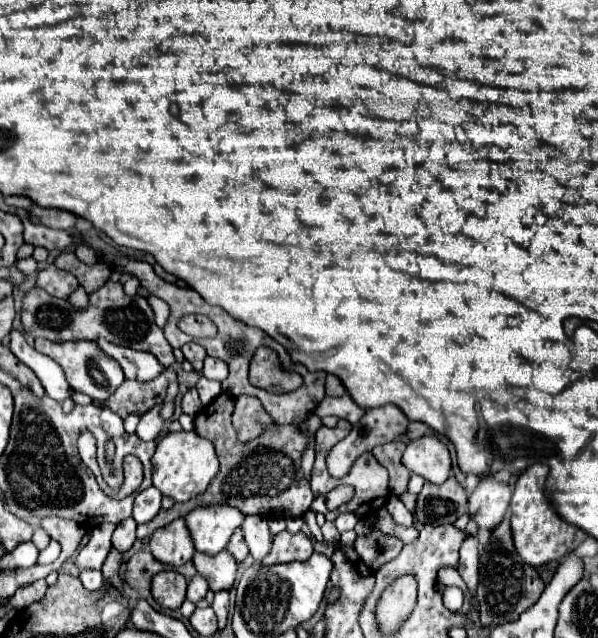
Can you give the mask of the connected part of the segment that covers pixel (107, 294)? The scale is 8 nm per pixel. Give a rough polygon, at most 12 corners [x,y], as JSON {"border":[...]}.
{"border":[[108,281],[84,309],[34,287],[22,305],[28,335],[108,339],[176,363],[146,297]]}

